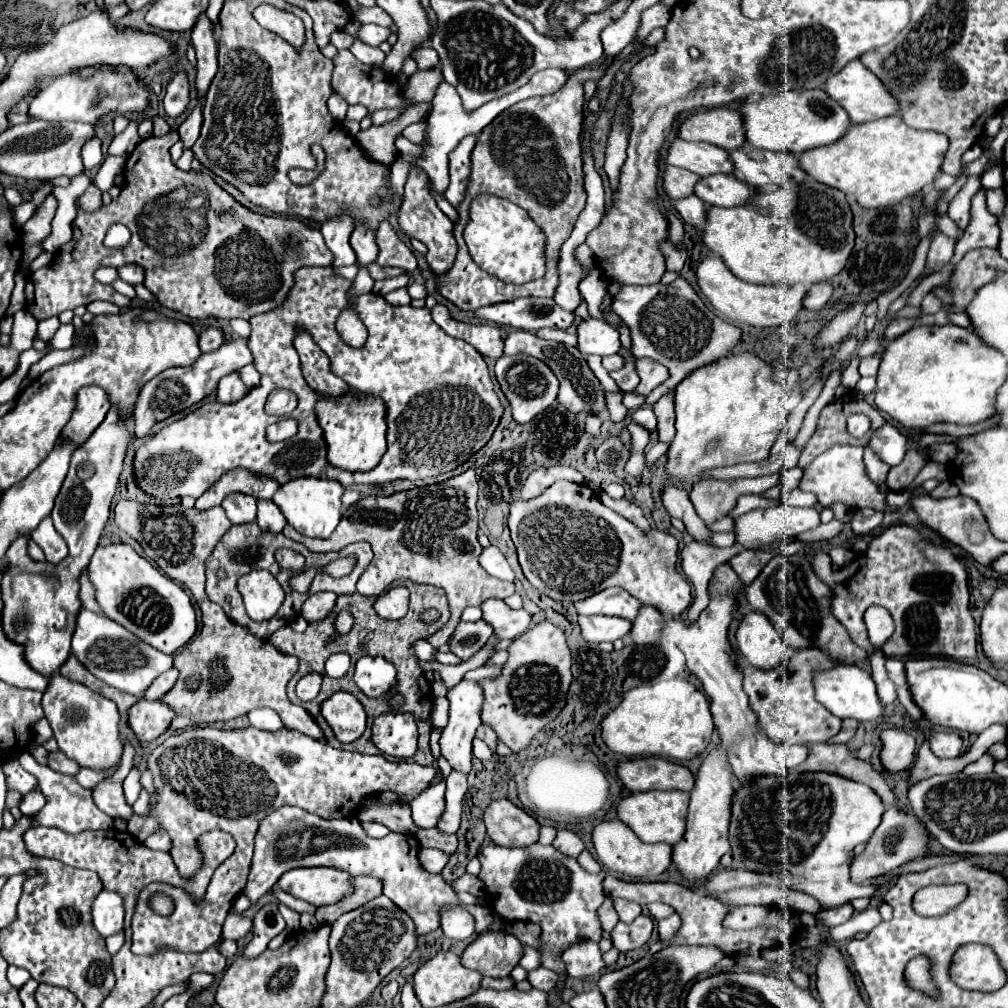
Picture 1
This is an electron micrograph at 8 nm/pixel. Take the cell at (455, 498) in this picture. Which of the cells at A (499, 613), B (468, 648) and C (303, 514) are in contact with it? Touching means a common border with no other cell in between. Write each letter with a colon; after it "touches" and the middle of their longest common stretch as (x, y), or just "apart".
A: touches (490, 598)
B: touches (453, 632)
C: touches (316, 537)

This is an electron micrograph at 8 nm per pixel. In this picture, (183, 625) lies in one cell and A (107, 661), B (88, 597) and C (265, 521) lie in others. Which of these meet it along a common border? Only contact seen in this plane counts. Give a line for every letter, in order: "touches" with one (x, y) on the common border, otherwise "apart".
A: touches (138, 636)
B: touches (95, 592)
C: apart

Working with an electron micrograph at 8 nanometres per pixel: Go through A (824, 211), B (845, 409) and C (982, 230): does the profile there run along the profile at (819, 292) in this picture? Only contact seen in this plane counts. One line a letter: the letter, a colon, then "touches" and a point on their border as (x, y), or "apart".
A: touches (819, 282)
B: apart
C: apart

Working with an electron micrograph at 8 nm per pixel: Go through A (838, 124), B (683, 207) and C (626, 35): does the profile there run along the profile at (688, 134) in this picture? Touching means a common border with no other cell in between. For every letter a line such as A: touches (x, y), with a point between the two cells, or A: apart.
A: touches (744, 125)
B: apart
C: apart

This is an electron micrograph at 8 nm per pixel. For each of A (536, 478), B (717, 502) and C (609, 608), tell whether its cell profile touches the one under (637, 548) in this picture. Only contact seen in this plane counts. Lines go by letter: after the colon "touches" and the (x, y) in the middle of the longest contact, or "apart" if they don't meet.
A: touches (550, 486)
B: apart
C: touches (613, 586)

